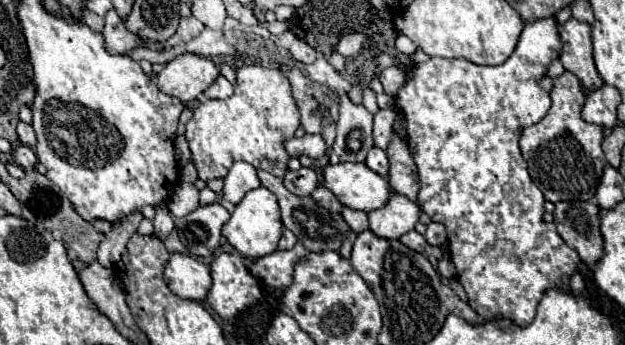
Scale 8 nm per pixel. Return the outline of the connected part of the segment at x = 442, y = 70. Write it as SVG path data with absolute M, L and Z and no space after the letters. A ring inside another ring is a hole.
M552 17L538 19L524 25L514 53L504 63L484 67L466 59L432 57L426 63L414 65L408 81L396 95L396 107L406 117L408 147L418 167L418 205L434 223L446 227L456 277L468 295L470 307L482 319L510 317L522 327L532 323L544 291L550 287L568 291L570 275L580 261L578 253L558 235L556 225L544 223L544 195L530 179L528 165L518 147L520 129L538 121L538 107L540 119L550 109L550 95L538 83L546 75L550 61L558 59L558 53L560 37L556 21Z

